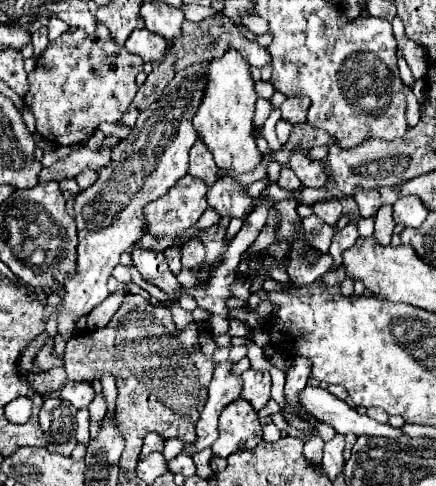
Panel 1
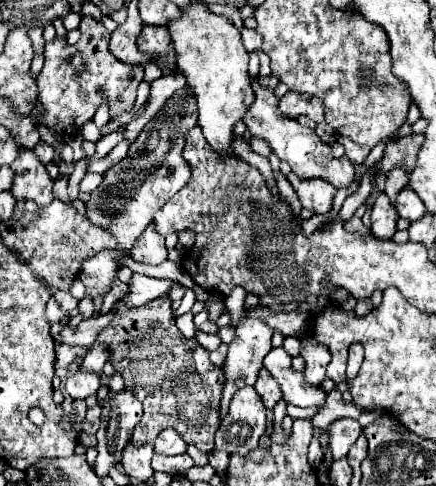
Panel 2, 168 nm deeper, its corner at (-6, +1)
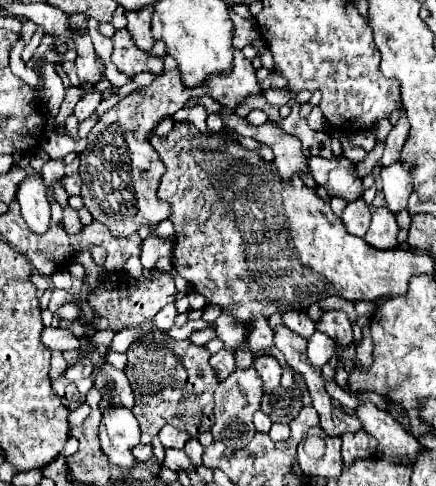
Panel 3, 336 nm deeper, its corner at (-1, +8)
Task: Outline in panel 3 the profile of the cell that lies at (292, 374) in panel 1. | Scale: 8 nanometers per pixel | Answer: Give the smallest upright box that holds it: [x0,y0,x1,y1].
[307,330,335,368]

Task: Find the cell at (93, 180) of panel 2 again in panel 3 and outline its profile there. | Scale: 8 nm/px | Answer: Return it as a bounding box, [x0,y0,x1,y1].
[63,174,81,196]

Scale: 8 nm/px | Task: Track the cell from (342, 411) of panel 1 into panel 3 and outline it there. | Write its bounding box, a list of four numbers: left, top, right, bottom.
[249,314,275,356]

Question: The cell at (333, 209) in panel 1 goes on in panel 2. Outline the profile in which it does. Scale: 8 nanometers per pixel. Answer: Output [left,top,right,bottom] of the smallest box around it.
[286,173,336,213]

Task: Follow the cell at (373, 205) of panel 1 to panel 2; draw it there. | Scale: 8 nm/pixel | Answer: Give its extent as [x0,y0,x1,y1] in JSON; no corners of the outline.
[370,195,398,239]

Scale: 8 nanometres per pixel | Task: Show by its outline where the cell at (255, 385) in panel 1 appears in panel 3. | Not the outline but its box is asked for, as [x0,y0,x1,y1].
[253,356,283,394]

